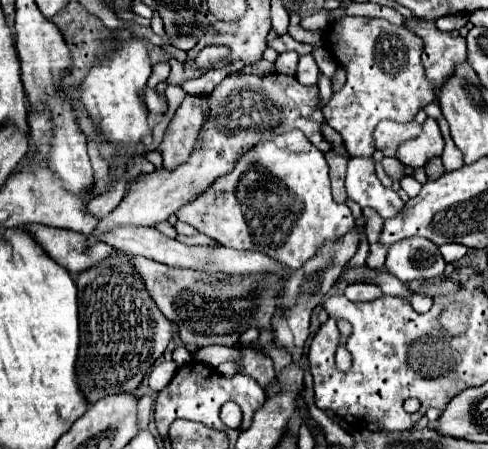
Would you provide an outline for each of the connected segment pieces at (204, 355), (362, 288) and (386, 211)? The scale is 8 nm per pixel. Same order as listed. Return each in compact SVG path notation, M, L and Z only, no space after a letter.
M207 346L207 348L195 350L193 360L217 368L217 366L223 364L223 362L237 358L237 354L239 354L239 352L233 352L233 348L227 348L227 346Z
M349 284L345 288L345 296L351 302L369 302L369 300L381 298L383 292L379 286L373 286L373 284Z
M349 158L345 190L349 200L357 202L361 208L369 206L377 210L383 218L395 216L403 206L403 200L379 182L371 158Z

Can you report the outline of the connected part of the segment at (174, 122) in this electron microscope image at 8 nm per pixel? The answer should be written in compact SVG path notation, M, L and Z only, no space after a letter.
M185 96L181 106L175 110L163 134L163 140L157 148L157 152L163 158L165 170L175 170L183 162L187 162L197 142L199 130L203 128L207 112L209 112L207 96Z

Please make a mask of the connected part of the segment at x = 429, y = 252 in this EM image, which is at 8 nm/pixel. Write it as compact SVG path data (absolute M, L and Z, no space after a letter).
M407 238L389 246L385 268L407 284L443 274L445 260L433 242L425 238Z

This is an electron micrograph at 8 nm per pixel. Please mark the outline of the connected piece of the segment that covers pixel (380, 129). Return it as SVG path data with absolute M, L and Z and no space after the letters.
M381 120L373 132L373 144L377 150L383 152L383 156L397 156L399 144L415 138L421 134L423 126L415 120L411 124L397 124L391 120Z

